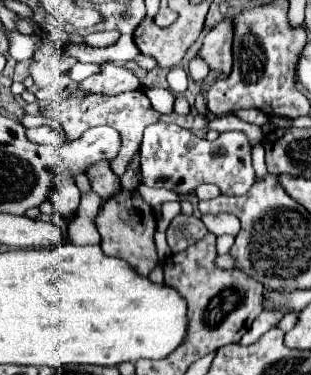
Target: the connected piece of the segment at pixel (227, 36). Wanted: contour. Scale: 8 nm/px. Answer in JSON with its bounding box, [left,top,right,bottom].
[199,19,233,75]

